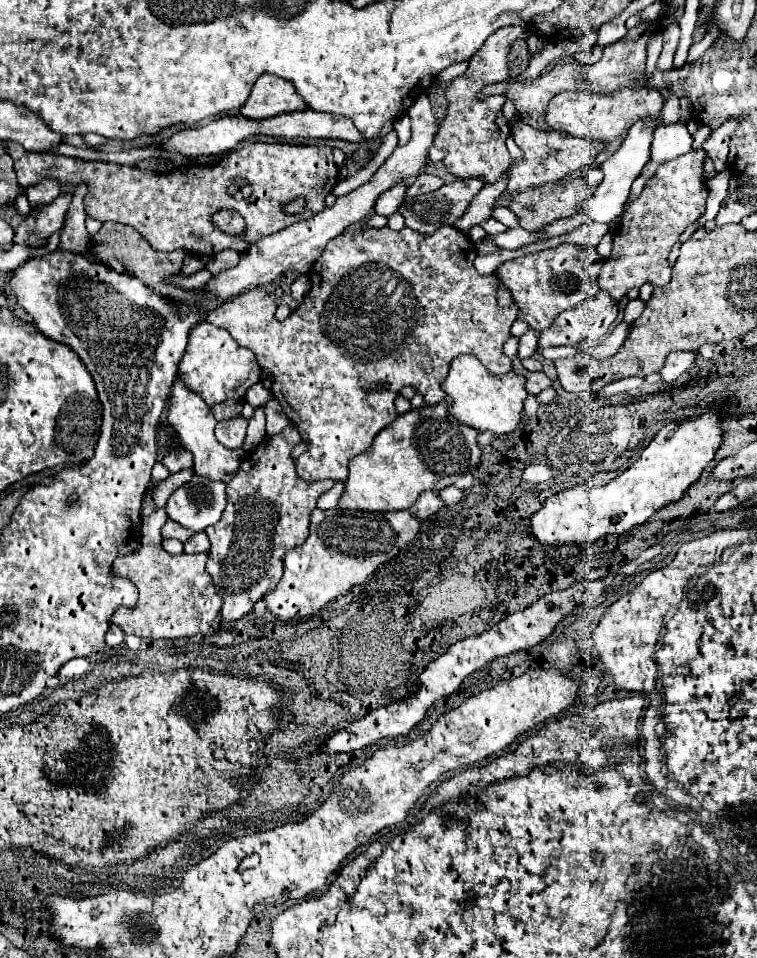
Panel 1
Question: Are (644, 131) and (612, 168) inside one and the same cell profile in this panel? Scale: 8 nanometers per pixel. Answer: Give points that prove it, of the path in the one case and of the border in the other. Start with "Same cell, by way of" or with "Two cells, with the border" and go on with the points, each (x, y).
Same cell, by way of (634, 153)

